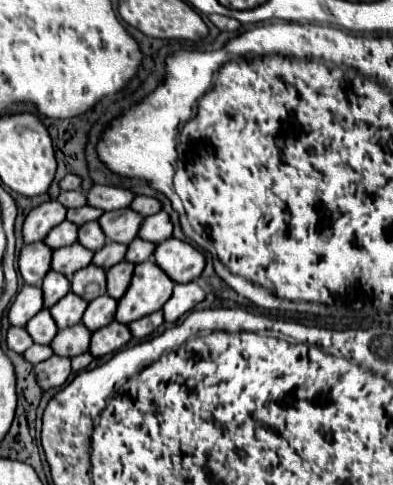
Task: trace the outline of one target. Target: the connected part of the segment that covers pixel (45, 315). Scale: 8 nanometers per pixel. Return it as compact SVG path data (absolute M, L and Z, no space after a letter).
M42 309L40 313L36 313L28 321L26 329L28 329L28 335L32 337L32 341L38 343L38 345L50 345L50 341L58 333L58 327L56 327L54 319L50 317L50 311L48 309Z

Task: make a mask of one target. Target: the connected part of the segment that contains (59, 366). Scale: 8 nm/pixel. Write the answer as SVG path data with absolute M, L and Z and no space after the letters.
M52 355L50 359L46 359L34 367L34 375L36 375L36 383L40 385L42 391L56 389L70 375L70 359Z

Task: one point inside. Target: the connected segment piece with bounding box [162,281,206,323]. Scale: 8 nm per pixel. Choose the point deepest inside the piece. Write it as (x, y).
(186, 296)

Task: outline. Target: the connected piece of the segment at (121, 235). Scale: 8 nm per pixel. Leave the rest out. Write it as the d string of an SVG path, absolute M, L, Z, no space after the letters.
M126 207L126 209L104 213L98 219L98 223L100 223L100 229L102 229L102 233L106 235L108 241L128 245L130 241L136 239L142 217L136 215L136 211L132 211L130 207Z

